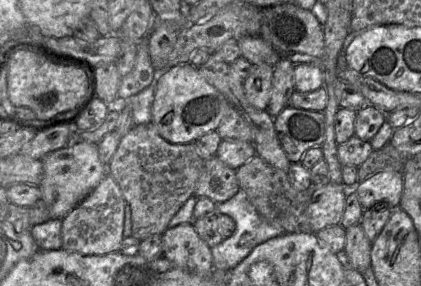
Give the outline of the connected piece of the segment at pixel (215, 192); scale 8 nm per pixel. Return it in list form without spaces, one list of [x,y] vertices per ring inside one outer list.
[[[215,155],[204,161],[194,195],[221,203],[232,198],[239,189],[236,170]]]

